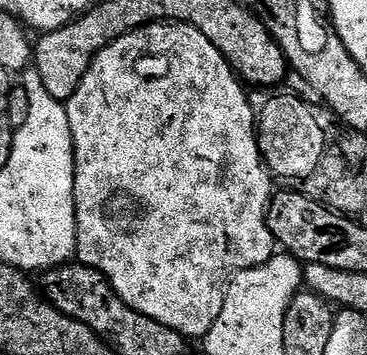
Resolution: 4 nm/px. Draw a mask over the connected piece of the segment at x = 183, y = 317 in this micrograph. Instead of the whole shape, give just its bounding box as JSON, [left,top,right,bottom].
[65,22,275,338]

